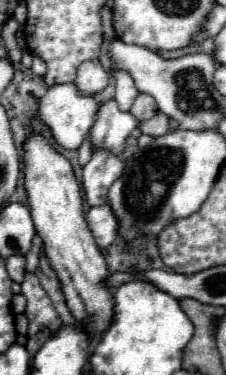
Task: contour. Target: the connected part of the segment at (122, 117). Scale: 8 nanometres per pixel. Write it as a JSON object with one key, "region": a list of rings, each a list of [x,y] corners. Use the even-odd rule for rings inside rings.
{"region":[[[109,99],[99,109],[97,121],[89,133],[89,141],[93,149],[105,149],[113,155],[121,155],[127,145],[127,137],[135,127],[137,121],[133,115],[119,111],[115,99]]]}

